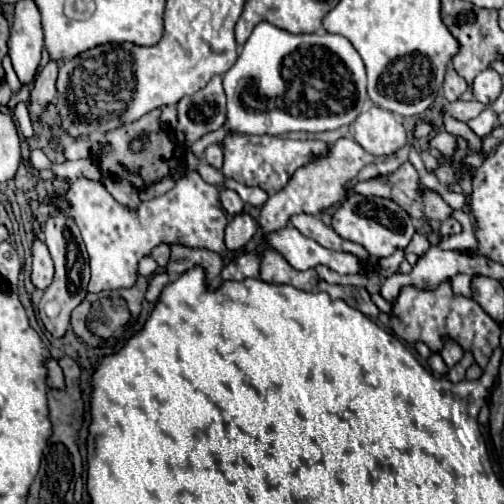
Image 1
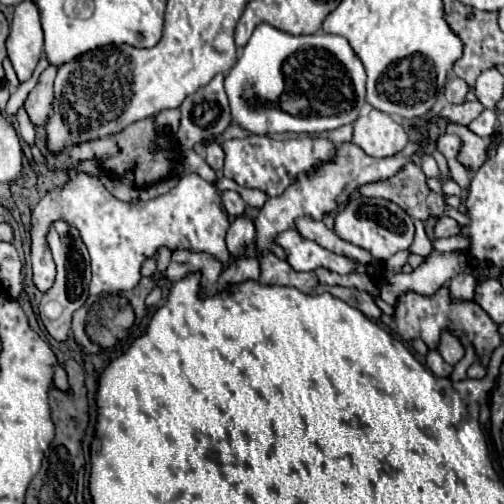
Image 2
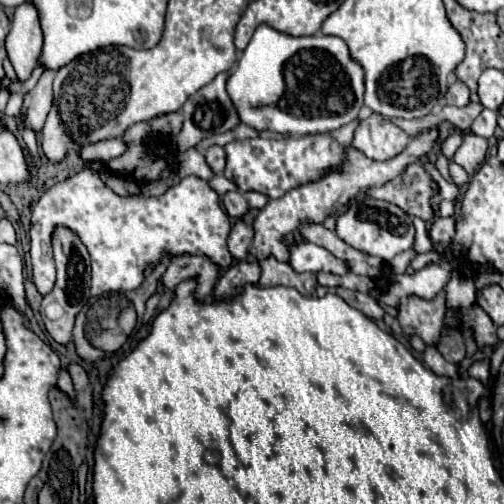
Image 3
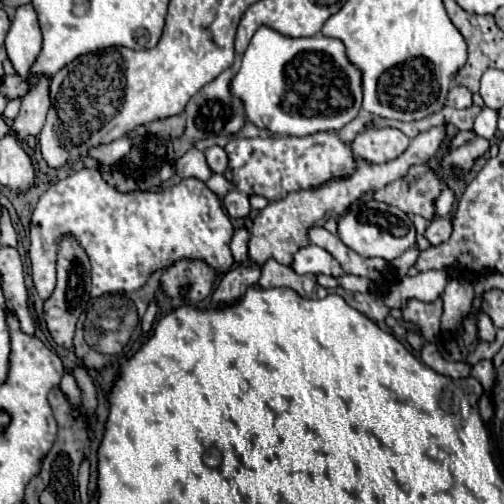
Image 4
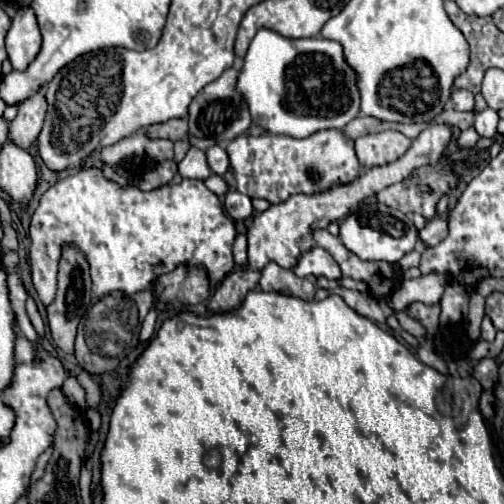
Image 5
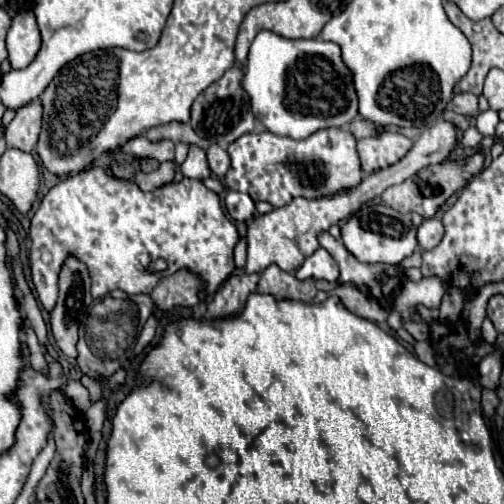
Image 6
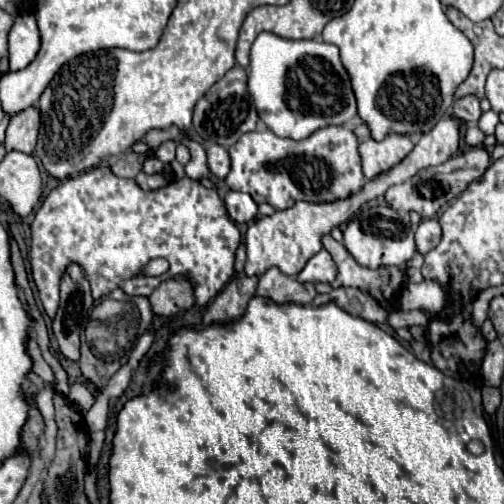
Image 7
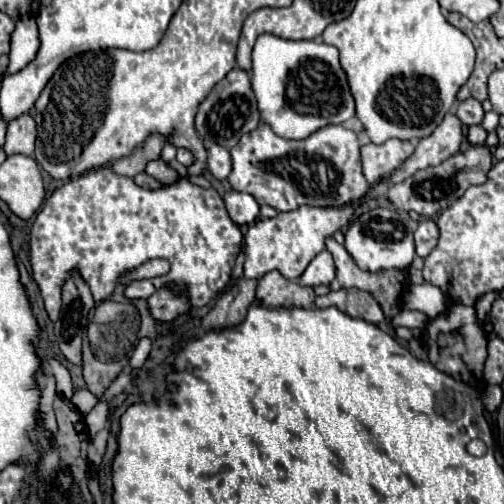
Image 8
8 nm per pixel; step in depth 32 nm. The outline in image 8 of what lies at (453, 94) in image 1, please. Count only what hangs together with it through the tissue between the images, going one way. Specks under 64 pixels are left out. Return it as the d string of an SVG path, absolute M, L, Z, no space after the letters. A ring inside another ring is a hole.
M466 98L464 102L458 102L456 116L462 120L462 124L472 126L472 124L480 124L482 122L484 110L482 110L482 106L480 106L480 102L476 98Z

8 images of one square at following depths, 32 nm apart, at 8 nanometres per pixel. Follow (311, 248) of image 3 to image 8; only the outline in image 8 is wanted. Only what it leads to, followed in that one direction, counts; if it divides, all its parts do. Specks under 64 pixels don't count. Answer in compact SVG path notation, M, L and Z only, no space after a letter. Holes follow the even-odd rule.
M322 250L318 256L312 258L312 262L306 266L302 276L298 278L300 284L304 286L318 286L318 284L330 284L336 276L334 260L328 250Z

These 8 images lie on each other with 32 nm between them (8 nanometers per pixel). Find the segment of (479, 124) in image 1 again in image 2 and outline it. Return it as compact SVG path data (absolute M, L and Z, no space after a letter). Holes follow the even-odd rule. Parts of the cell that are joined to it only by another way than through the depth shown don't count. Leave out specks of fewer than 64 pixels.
M484 110L476 120L472 120L470 124L468 124L468 128L474 132L474 134L478 134L478 136L482 136L482 138L490 138L492 134L494 134L494 130L496 130L496 122L498 122L498 114L496 114L496 110Z

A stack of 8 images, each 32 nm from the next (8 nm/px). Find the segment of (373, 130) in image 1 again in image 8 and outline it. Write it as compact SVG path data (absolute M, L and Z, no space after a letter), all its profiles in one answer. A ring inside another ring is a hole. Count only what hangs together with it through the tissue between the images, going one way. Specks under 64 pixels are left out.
M390 138L384 144L366 144L360 148L364 176L370 184L390 176L410 154L414 152L414 144L410 140Z

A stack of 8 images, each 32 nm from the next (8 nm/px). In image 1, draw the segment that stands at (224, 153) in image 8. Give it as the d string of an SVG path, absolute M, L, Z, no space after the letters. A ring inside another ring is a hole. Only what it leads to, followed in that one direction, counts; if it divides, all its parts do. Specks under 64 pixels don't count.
M210 144L210 146L206 148L206 152L204 152L204 160L206 160L210 166L214 166L214 168L220 170L220 164L222 164L222 148L220 148L218 144Z

